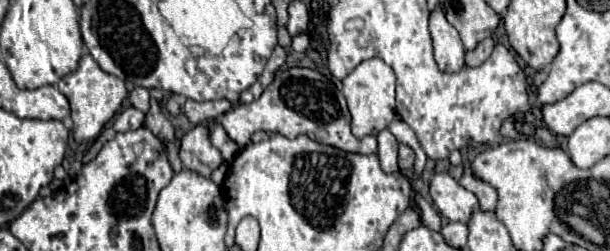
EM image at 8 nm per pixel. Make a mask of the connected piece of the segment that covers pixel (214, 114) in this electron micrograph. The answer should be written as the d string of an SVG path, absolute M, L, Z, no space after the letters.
M187 100L185 108L183 108L185 116L193 124L207 124L209 120L215 120L215 118L223 116L227 110L231 110L231 102L229 100L211 100L211 102Z

